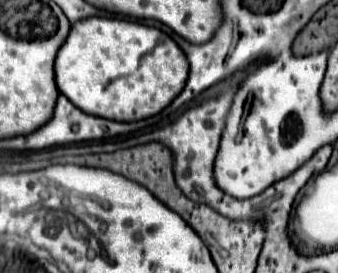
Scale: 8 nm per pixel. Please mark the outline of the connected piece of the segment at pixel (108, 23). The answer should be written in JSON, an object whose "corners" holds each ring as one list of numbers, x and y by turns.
{"corners":[[91,16,71,24,71,32,55,58,55,82,79,110,117,122,135,122,159,114,183,90,189,74,187,58,181,48,161,30,129,20]]}

